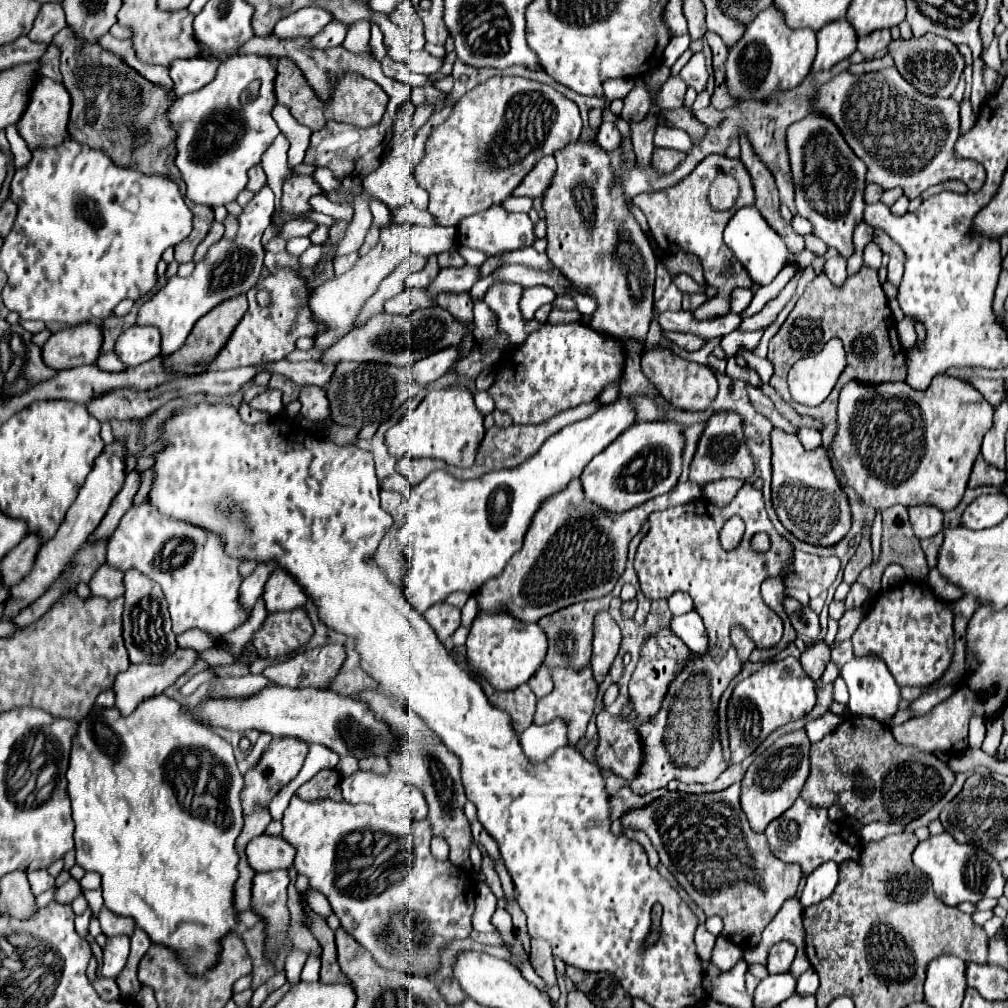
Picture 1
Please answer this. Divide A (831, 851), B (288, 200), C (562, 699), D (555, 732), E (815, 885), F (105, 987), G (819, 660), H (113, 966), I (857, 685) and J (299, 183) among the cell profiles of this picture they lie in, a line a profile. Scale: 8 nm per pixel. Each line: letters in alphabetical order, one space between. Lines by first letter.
A
B J
C
D
E
F
G
H
I

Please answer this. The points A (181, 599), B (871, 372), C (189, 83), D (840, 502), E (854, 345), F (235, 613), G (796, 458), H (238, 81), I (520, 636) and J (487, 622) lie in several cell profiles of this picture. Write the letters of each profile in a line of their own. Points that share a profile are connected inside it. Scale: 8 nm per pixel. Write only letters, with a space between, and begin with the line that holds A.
A F
B E
C
D G
H
I J

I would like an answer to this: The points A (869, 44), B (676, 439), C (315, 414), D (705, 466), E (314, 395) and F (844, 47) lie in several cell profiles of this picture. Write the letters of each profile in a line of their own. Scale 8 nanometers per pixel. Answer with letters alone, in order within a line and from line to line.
A
B
C E
D
F

